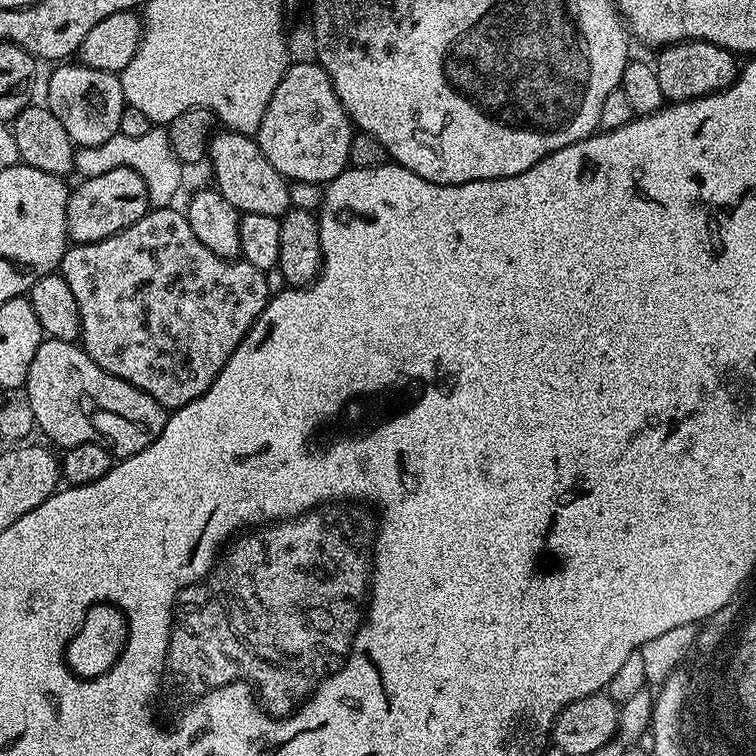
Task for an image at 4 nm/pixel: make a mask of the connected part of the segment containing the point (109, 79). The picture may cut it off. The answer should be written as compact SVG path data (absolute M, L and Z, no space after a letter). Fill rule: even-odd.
M64 62L48 76L46 105L62 122L76 146L98 146L120 130L122 110L126 107L117 73L88 68L79 62Z

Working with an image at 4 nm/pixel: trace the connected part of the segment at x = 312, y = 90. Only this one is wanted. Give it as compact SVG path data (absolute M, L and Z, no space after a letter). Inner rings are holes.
M319 62L311 63L293 63L284 71L278 90L274 90L274 98L270 98L266 106L266 114L262 114L262 126L254 139L270 166L274 166L285 180L327 185L349 167L354 125L326 70Z

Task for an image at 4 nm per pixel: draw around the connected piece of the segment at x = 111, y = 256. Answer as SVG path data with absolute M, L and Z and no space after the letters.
M152 208L134 226L102 242L72 244L58 269L78 302L84 351L102 370L138 386L165 410L186 406L209 388L270 299L264 273L242 258L227 260L206 250L194 238L187 215L174 209Z

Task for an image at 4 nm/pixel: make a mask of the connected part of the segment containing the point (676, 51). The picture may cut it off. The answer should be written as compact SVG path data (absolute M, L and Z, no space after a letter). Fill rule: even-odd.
M680 40L676 44L665 44L655 56L654 67L658 86L662 90L665 101L673 104L697 100L712 92L720 92L721 89L728 88L735 80L738 71L738 60L734 53L705 40Z

